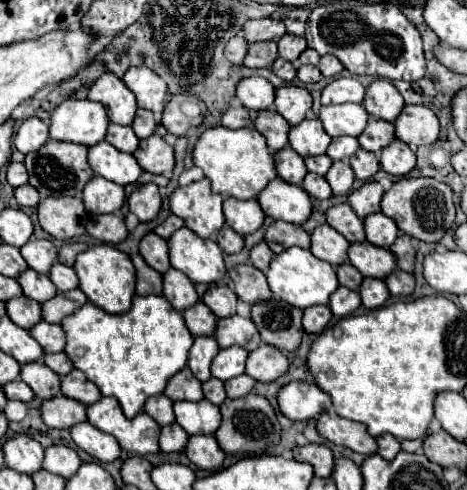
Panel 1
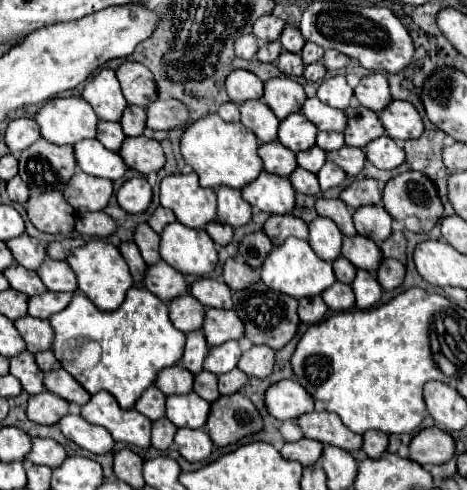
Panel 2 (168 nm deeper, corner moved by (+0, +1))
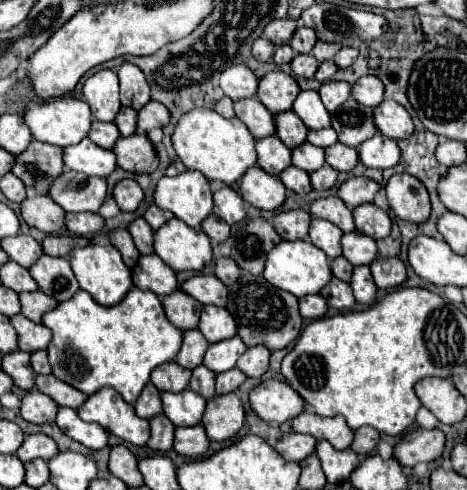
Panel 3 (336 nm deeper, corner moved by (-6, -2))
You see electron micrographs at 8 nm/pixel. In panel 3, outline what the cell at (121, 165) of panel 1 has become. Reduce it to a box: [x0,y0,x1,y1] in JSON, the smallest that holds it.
[63,139,117,177]

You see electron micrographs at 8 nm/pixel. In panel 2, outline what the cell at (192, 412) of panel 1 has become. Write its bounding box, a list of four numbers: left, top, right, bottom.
[165,392,209,428]

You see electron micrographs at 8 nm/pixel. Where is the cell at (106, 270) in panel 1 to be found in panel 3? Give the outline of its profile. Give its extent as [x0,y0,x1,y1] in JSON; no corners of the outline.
[69,245,133,307]

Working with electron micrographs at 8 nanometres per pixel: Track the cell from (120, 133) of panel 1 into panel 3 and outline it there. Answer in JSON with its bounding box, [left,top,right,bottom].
[89,121,119,149]

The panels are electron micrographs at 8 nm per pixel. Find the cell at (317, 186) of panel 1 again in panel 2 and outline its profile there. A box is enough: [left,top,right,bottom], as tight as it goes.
[289,168,321,196]

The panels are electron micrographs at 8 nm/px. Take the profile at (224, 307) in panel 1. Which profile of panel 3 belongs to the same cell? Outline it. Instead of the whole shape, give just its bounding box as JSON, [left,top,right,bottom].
[181,275,229,307]

